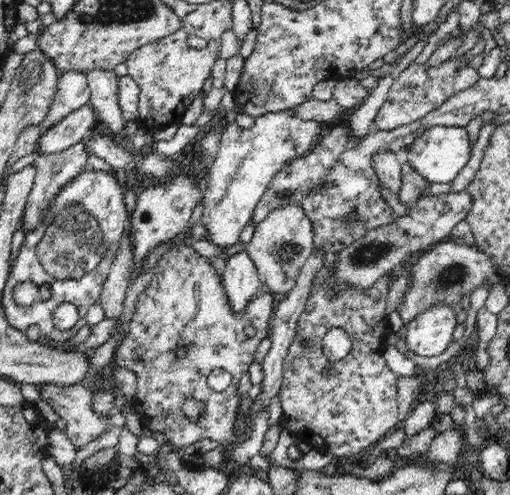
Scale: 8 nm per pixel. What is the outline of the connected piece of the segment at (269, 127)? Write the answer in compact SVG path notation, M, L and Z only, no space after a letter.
M290 108L283 109L283 111L269 111L261 117L257 117L248 129L241 129L235 123L228 125L222 133L219 153L209 167L208 181L202 189L204 206L202 220L205 228L207 228L205 239L212 241L213 244L225 247L225 249L239 243L239 234L246 225L249 225L255 206L258 205L262 195L266 192L271 178L284 165L305 156L308 151L311 151L315 147L316 141L329 131L330 127L314 119L301 119L298 115L294 115L294 108L292 110Z

